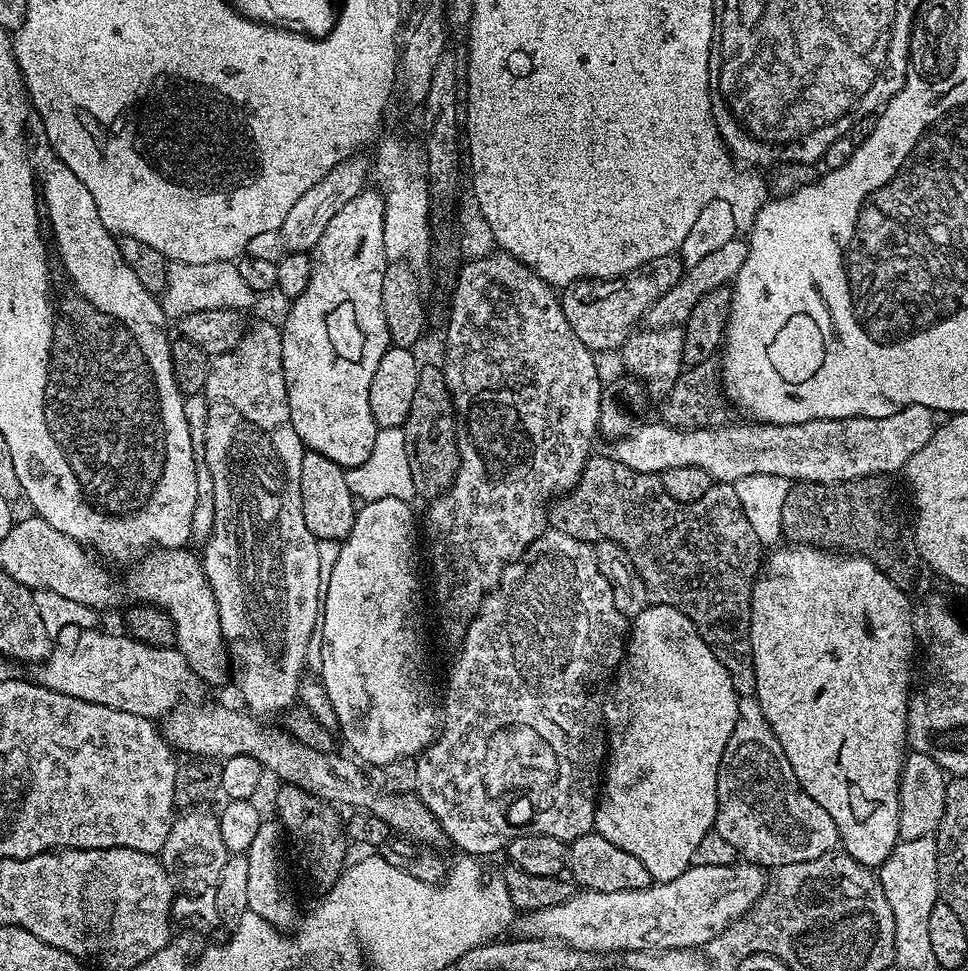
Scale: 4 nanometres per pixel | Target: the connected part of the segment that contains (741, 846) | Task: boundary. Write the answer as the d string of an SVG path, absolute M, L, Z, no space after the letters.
M742 696L738 702L738 718L734 721L734 731L726 750L722 750L722 762L718 770L718 806L714 830L734 846L737 857L749 864L759 864L765 870L775 870L798 862L810 862L819 856L829 855L837 847L838 837L834 818L802 790L786 762L786 754L762 714L762 706L755 696Z

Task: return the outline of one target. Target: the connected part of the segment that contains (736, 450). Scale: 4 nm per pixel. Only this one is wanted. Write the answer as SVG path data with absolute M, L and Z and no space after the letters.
M906 406L886 418L866 418L855 416L845 420L815 420L801 424L758 424L743 422L717 426L715 428L671 428L663 422L641 423L627 436L615 441L614 458L635 472L655 472L671 470L673 466L698 466L706 470L713 481L722 484L735 484L750 474L774 474L790 482L810 484L841 484L847 480L857 480L859 476L883 476L899 473L930 442L937 428L932 419L932 409L926 406Z

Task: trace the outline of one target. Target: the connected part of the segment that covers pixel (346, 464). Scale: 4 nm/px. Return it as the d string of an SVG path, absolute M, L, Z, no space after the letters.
M365 190L359 192L338 214L334 214L333 220L326 226L322 238L311 250L312 269L310 270L310 283L300 297L291 301L288 317L280 328L282 338L282 370L286 378L286 398L290 402L290 422L294 422L294 430L298 430L298 438L309 452L326 454L330 462L338 462L338 466L345 470L354 466L362 466L366 458L370 458L370 450L374 450L374 438L378 431L374 422L374 414L370 414L370 382L378 367L378 362L386 354L390 347L388 343L388 331L386 330L386 318L382 314L382 274L386 274L389 266L389 258L382 242L382 226L384 225L384 198L376 190Z

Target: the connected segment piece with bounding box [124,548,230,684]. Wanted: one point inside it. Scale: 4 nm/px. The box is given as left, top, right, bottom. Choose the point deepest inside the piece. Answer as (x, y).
(173, 580)

